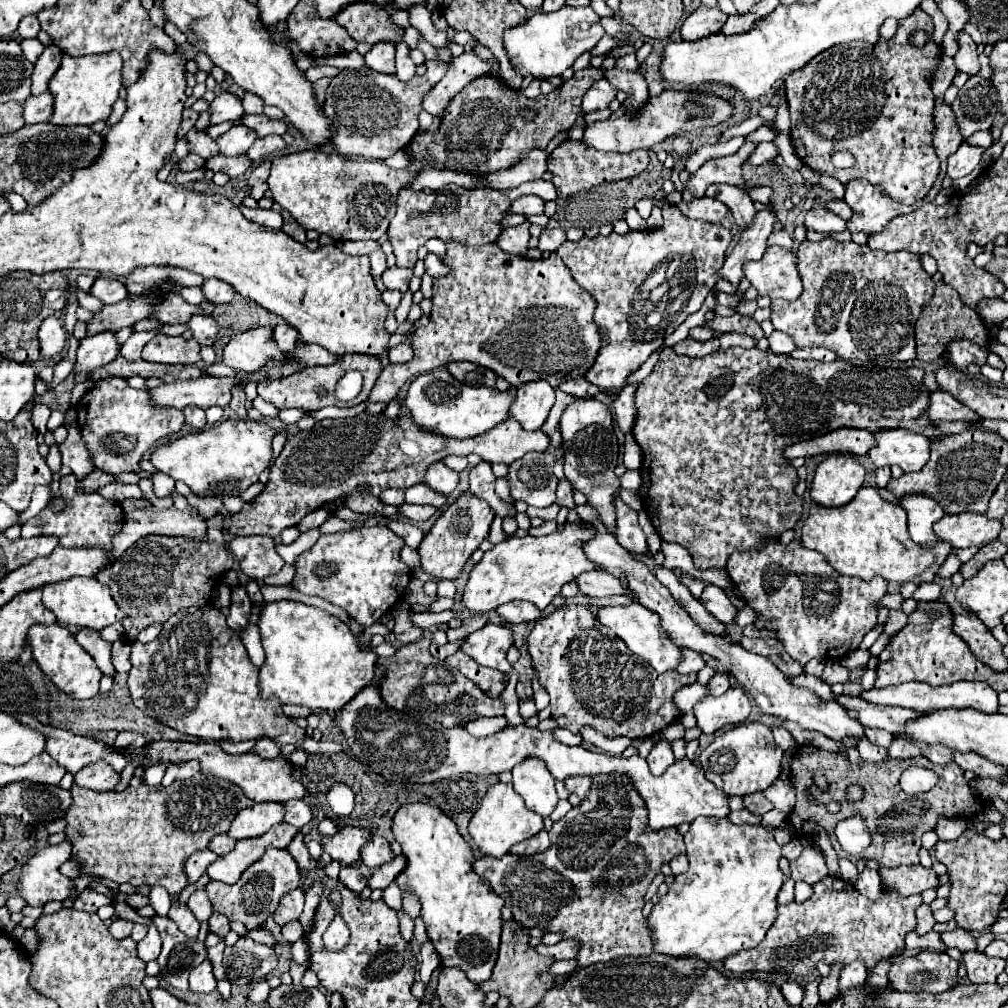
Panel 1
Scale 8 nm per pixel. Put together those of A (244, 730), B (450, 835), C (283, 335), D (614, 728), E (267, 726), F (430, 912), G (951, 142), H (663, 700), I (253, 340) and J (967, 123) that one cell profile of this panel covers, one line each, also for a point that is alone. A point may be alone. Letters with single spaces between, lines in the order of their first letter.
A E
B F
C
D H
G
I
J

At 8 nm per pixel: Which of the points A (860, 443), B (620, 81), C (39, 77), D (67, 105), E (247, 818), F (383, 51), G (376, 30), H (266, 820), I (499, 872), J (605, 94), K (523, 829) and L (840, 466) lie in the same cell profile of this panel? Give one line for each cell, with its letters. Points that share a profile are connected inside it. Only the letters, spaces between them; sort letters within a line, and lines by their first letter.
A
B
C
D
E H
F
G
I
J
K
L

